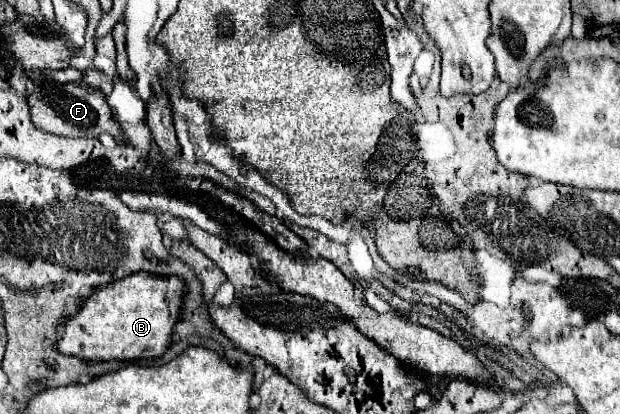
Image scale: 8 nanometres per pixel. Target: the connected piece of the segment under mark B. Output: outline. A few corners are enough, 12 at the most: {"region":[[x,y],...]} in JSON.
{"region":[[137,272],[95,288],[57,352],[163,356],[183,280]]}

